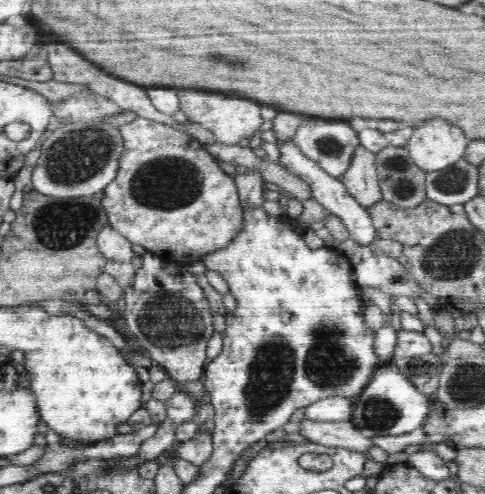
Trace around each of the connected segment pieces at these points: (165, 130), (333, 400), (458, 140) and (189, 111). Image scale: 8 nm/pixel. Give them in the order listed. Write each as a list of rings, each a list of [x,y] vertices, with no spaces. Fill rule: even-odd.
[[[142,117],[119,125],[119,131],[124,146],[118,172],[101,197],[114,230],[131,243],[143,246],[148,253],[181,264],[200,262],[208,253],[224,248],[241,231],[243,207],[238,187],[200,142],[172,126]]]
[[[334,395],[306,406],[303,416],[318,422],[350,421],[352,412],[350,398],[344,395]]]
[[[434,118],[413,127],[406,147],[416,166],[432,172],[458,162],[464,156],[468,143],[460,128],[442,118]]]
[[[175,89],[180,100],[179,110],[187,116],[187,120],[201,124],[206,130],[210,130],[212,136],[218,143],[239,144],[242,138],[252,138],[254,132],[260,133],[263,119],[260,116],[262,106],[244,100],[244,98],[232,98],[232,96],[222,96],[222,94],[212,94],[212,92],[202,92],[202,90],[180,90]]]

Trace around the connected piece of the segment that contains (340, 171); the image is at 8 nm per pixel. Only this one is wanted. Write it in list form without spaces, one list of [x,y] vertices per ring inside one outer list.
[[[314,119],[314,122],[304,122],[292,141],[298,145],[300,151],[318,163],[326,173],[340,178],[350,166],[353,154],[356,148],[360,145],[360,139],[358,139],[358,133],[349,125],[346,120],[336,119]]]

